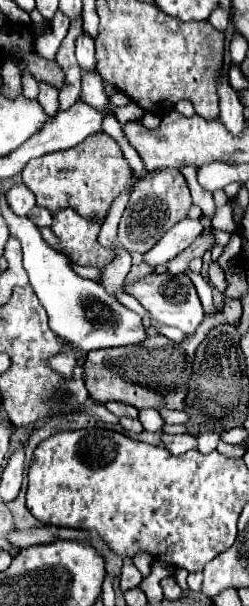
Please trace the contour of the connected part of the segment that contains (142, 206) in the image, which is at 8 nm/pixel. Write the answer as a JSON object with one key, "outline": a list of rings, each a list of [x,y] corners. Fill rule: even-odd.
{"outline":[[[157,169],[149,171],[145,179],[139,179],[131,191],[125,213],[119,221],[117,241],[129,251],[147,253],[175,223],[187,217],[191,207],[191,195],[185,177],[179,169]]]}

